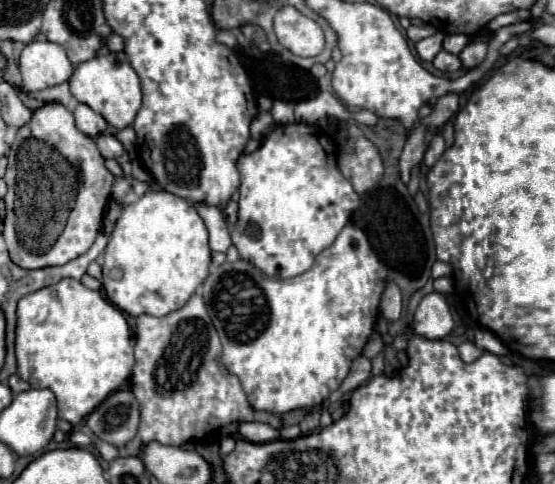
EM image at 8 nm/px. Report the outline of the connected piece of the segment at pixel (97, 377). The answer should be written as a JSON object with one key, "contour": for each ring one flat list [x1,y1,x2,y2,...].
{"contour":[[64,278,48,288,26,294,18,302,16,316,18,374,32,388,50,388,58,400,58,416,70,424,82,422,110,392,118,390,128,380,134,366,134,354,126,318,114,304,102,298,100,292,86,288,80,280]]}

